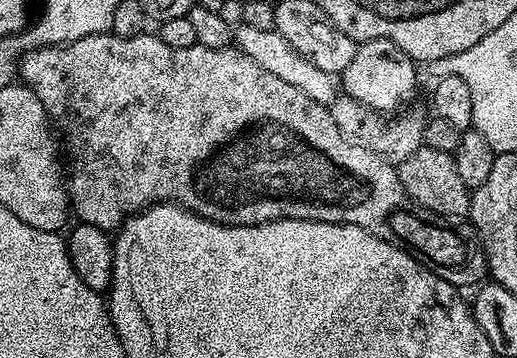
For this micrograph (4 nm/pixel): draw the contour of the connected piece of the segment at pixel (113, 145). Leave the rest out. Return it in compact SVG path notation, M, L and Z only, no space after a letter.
M138 33L135 35L87 35L82 39L71 40L51 47L34 47L22 54L19 60L19 79L24 86L39 97L45 114L49 116L60 142L63 144L63 155L67 160L67 194L72 214L80 222L95 225L110 233L120 228L123 220L144 210L154 201L176 203L187 211L194 211L199 217L222 223L228 227L250 227L260 223L270 223L280 219L306 219L316 223L346 223L355 225L383 241L393 243L407 252L415 261L423 264L428 271L438 275L443 281L453 284L458 289L472 288L486 278L489 266L485 260L485 250L476 229L468 221L442 221L432 211L423 209L403 189L397 176L394 164L381 159L371 149L353 143L343 133L335 121L331 121L328 106L319 101L311 101L303 89L295 89L295 85L287 85L287 81L275 77L275 73L267 73L263 65L255 65L247 53L238 51L236 46L207 49L206 47L188 47L187 49L171 49L171 45L163 45L156 34Z

